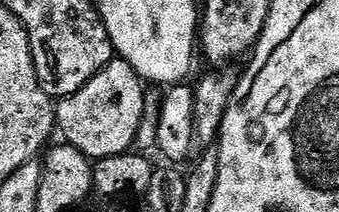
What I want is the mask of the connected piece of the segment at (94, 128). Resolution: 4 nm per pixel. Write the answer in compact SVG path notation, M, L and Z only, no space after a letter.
M115 57L113 62L92 76L84 88L57 103L57 133L62 133L69 145L91 160L127 153L133 147L137 129L140 128L146 94L138 73L123 58Z

